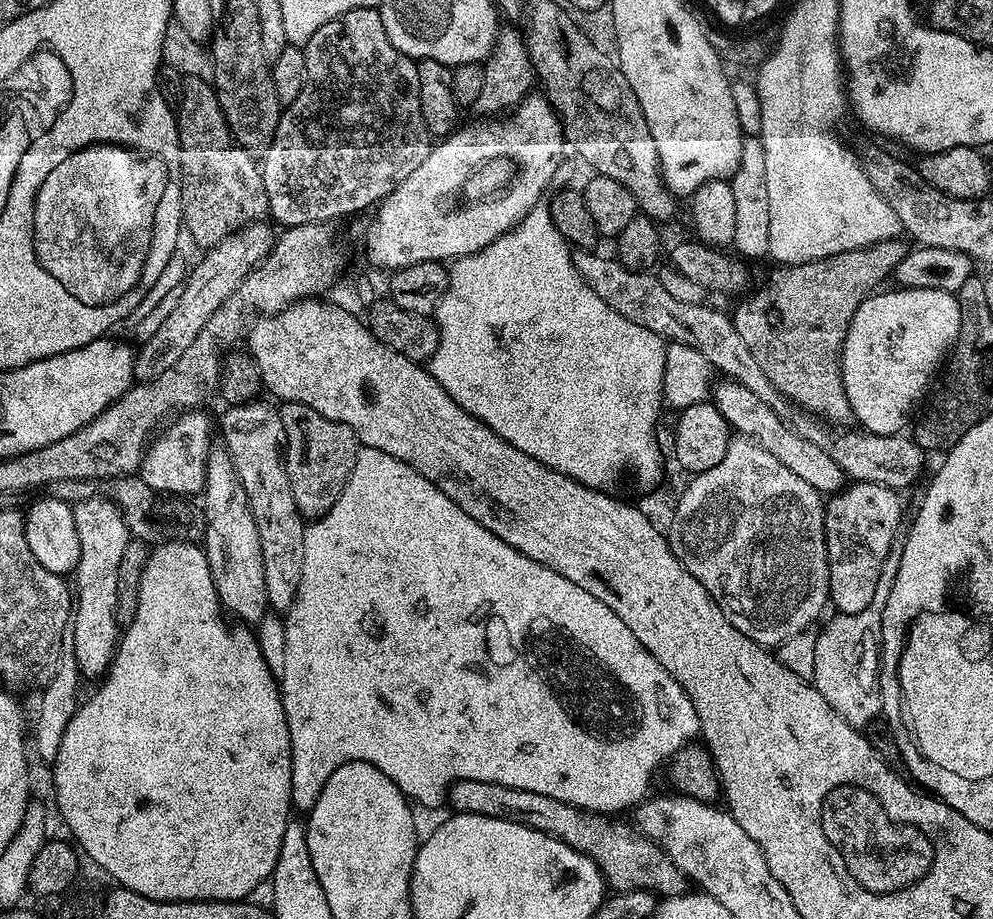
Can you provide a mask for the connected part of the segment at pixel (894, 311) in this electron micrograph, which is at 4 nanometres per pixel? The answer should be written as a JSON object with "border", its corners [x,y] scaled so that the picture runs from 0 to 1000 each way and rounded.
{"border":[[[903,312],[902,318],[883,317],[881,320],[875,321],[874,325],[869,326],[864,333],[864,337],[860,342],[858,349],[854,355],[854,361],[851,363],[850,374],[846,381],[846,410],[852,420],[852,433],[856,433],[856,442],[858,443],[858,452],[864,458],[865,465],[871,471],[880,473],[899,473],[907,469],[906,465],[915,457],[919,452],[918,443],[925,437],[936,425],[935,417],[939,413],[939,408],[943,405],[943,399],[948,399],[949,393],[956,386],[957,380],[963,372],[963,365],[967,361],[967,329],[960,319],[953,316],[928,316],[927,313],[908,313]]]}

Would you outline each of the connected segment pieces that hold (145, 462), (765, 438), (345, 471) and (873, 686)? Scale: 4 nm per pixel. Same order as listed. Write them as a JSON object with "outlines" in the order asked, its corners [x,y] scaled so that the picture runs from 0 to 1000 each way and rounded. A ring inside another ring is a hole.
{"outlines":[[[[182,447],[168,462],[170,466],[163,472],[161,470],[149,483],[139,513],[141,521],[147,524],[147,529],[151,529],[157,535],[186,542],[196,541],[196,535],[197,539],[204,536],[209,495],[215,486],[213,466],[216,470],[216,464],[215,460],[212,464],[208,455],[201,448],[203,447]]],[[[730,415],[720,421],[717,433],[721,444],[733,459],[734,465],[744,473],[752,474],[768,485],[794,511],[803,516],[804,520],[816,527],[817,531],[827,538],[840,538],[846,534],[852,524],[849,510],[826,489],[822,483],[805,474],[796,461],[783,453],[759,427],[745,417]]],[[[286,437],[281,441],[280,447],[286,469],[284,499],[296,546],[307,564],[327,561],[344,538],[352,511],[356,511],[361,491],[356,468],[320,450],[320,446],[312,446],[312,442]]],[[[887,629],[872,664],[864,668],[839,669],[839,675],[822,688],[817,743],[839,773],[863,794],[873,793],[887,778],[886,667],[897,641],[897,630]]]]}

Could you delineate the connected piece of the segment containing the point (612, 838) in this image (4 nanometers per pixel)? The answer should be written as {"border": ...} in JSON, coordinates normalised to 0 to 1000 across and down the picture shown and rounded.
{"border":[[[462,849],[454,853],[449,872],[459,886],[481,886],[485,890],[502,890],[506,894],[518,894],[542,903],[574,919],[578,925],[590,929],[608,952],[609,963],[617,972],[655,971],[665,977],[687,975],[691,970],[691,954],[679,938],[675,938],[667,924],[657,914],[646,910],[639,900],[627,901],[607,892],[607,887],[580,879],[577,875],[562,873],[550,864],[538,864],[530,860],[518,860],[514,855],[498,853],[492,849],[477,851]]]}

